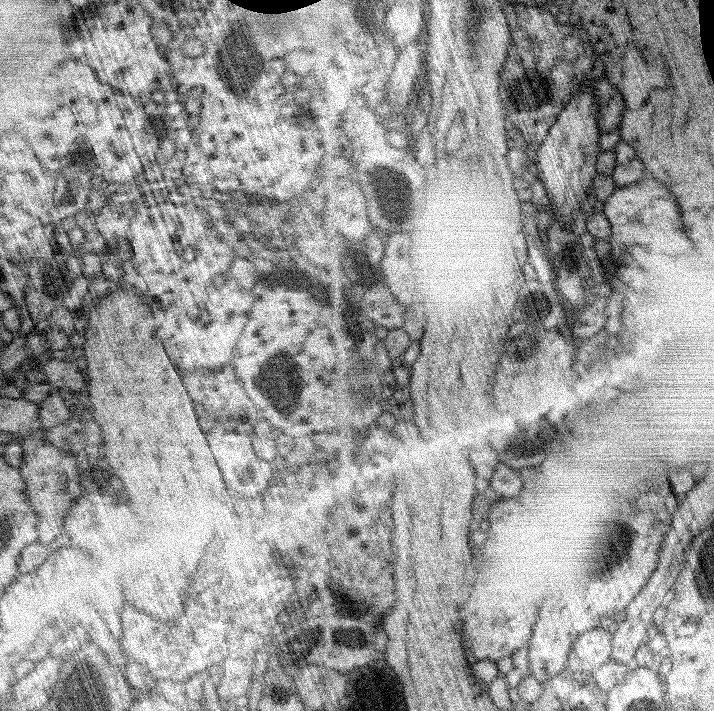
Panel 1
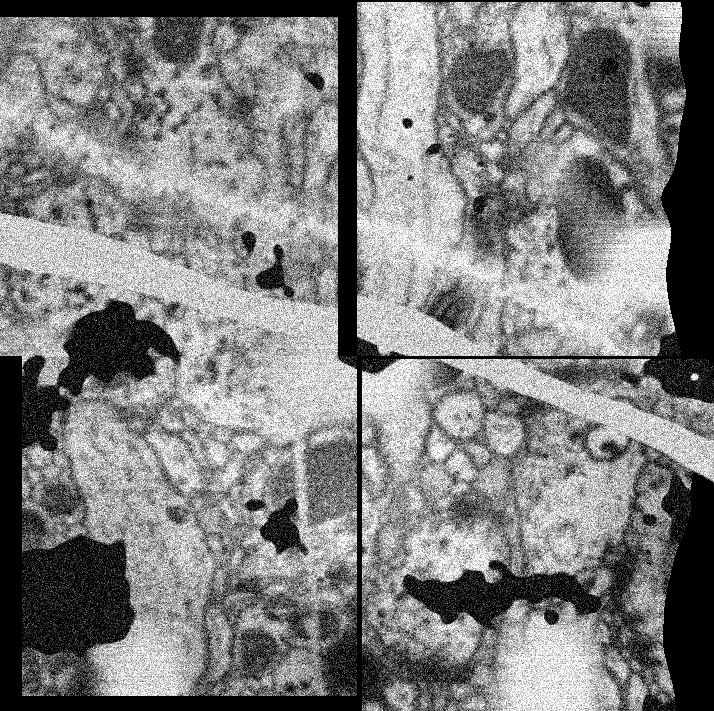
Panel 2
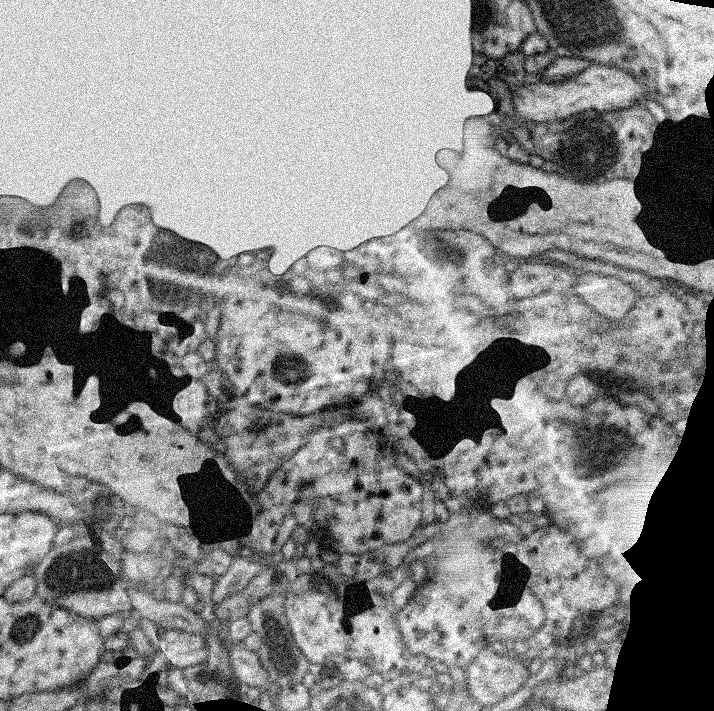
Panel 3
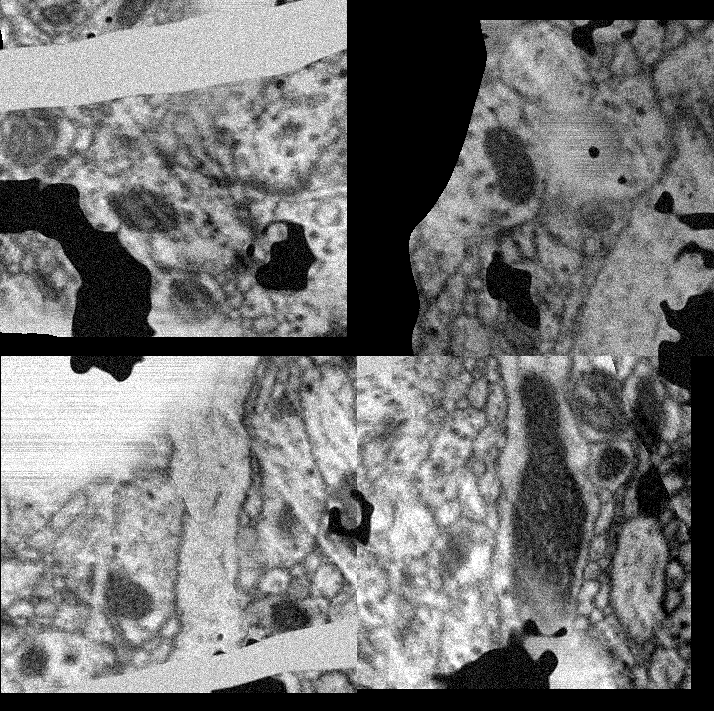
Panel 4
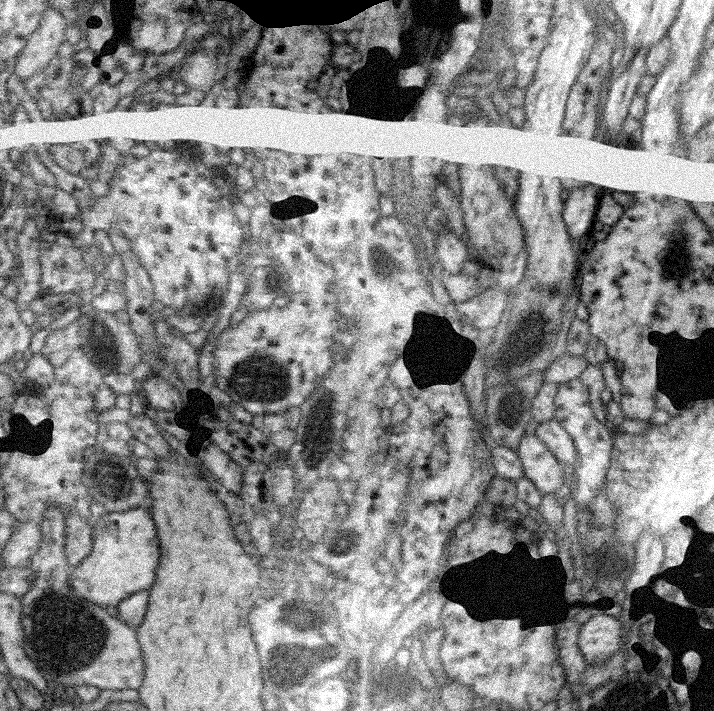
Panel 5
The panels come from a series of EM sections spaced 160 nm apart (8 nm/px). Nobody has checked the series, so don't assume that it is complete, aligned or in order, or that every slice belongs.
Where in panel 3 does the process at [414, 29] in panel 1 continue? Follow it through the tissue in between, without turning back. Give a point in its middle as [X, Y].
[613, 297]

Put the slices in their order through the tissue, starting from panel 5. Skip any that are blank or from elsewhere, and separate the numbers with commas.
5, 2, 3, 1, 4

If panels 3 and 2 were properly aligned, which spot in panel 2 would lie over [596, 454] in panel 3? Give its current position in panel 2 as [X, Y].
[175, 21]

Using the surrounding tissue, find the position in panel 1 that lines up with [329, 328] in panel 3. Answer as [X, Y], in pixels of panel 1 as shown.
[324, 325]

